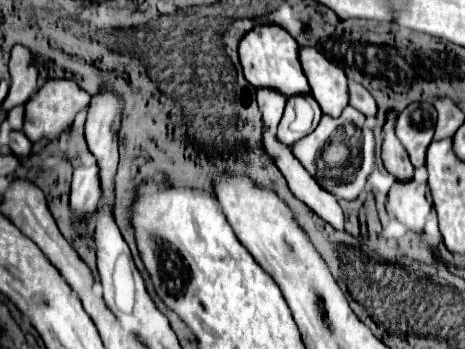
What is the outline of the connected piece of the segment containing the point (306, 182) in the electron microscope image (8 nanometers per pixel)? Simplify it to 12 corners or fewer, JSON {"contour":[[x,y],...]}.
{"contour":[[264,129],[264,147],[286,177],[294,197],[336,231],[344,213],[292,155]]}

